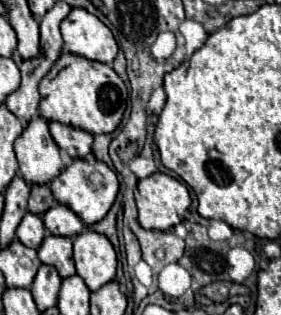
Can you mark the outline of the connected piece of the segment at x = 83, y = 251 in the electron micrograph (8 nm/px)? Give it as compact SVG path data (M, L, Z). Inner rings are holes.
M90 227L74 239L74 263L76 273L86 281L90 291L96 291L116 277L118 259L110 239Z

